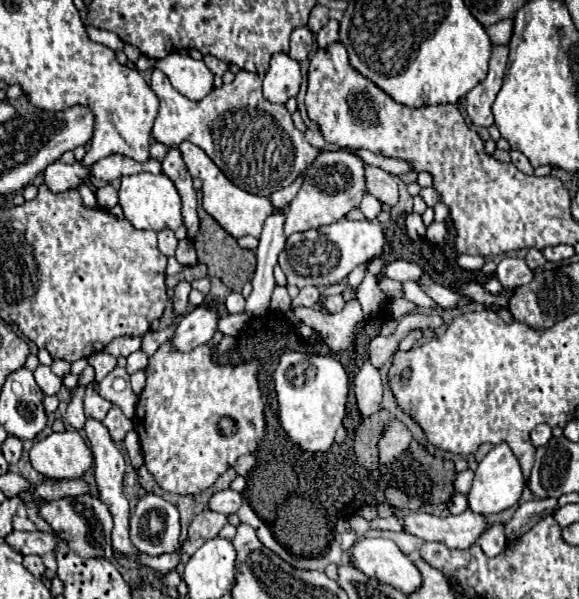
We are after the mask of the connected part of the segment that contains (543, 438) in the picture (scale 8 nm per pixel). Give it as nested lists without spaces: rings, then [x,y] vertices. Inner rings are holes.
[[[538,425],[534,431],[532,431],[532,445],[546,445],[552,437],[552,429],[548,425]]]

